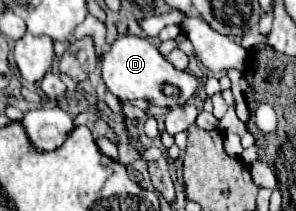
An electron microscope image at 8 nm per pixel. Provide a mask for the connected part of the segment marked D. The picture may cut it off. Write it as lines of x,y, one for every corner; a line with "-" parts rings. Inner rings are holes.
122,36
110,46
110,50
102,58
102,78
108,90
120,100
130,100
130,102
146,100
148,104
162,108
174,108
186,104
198,88
198,80
194,74
176,70
158,52
156,46
138,36

